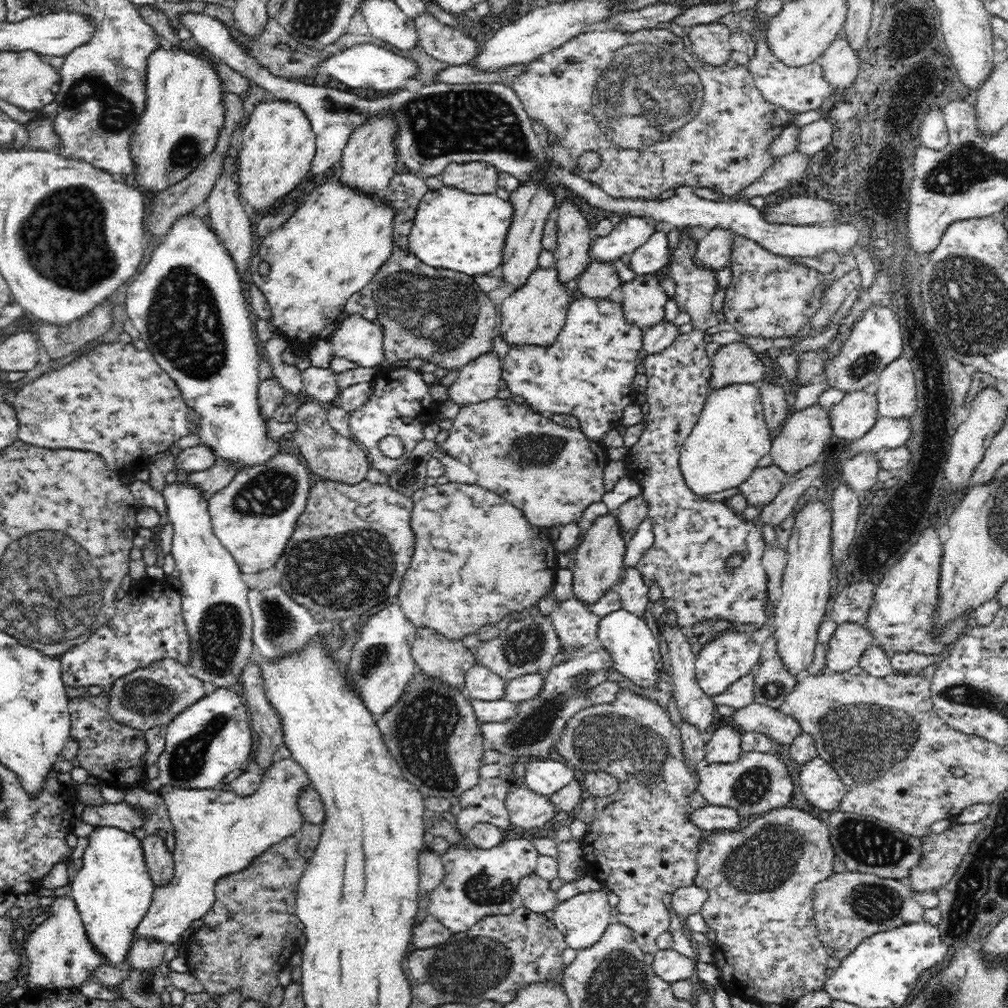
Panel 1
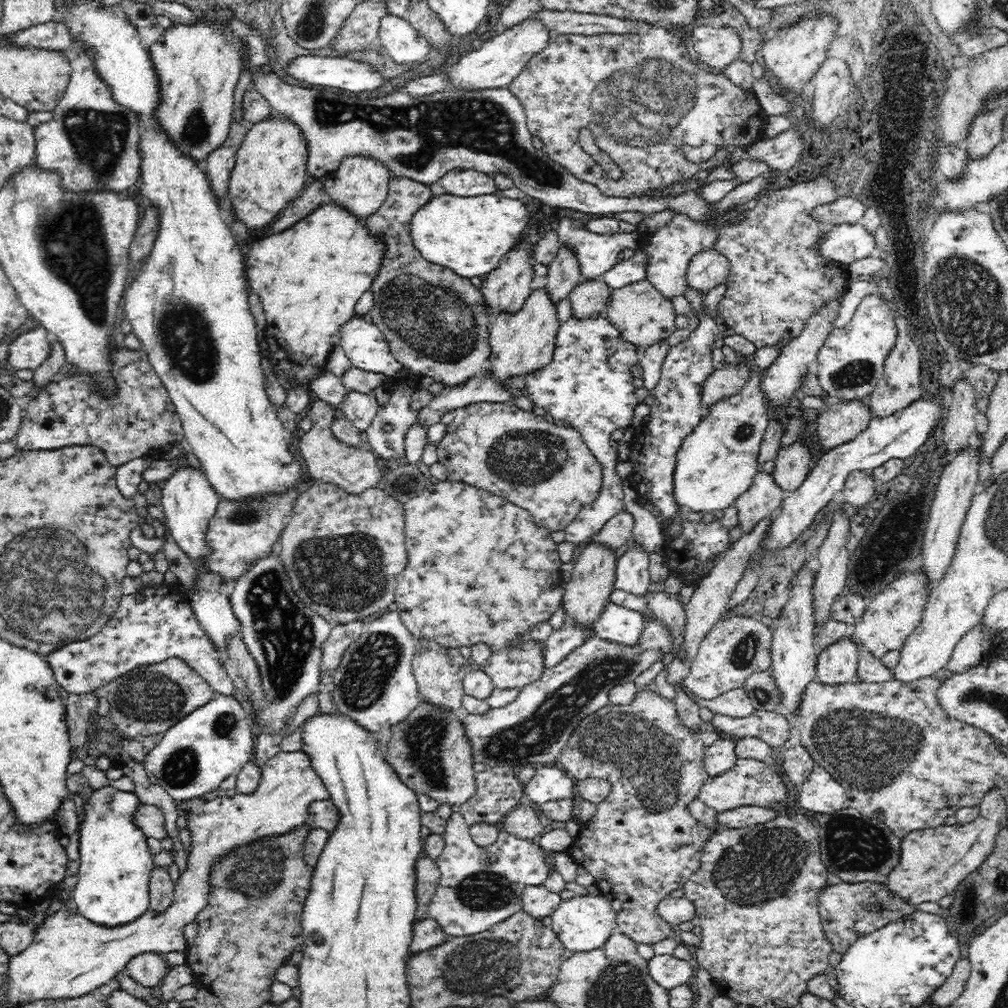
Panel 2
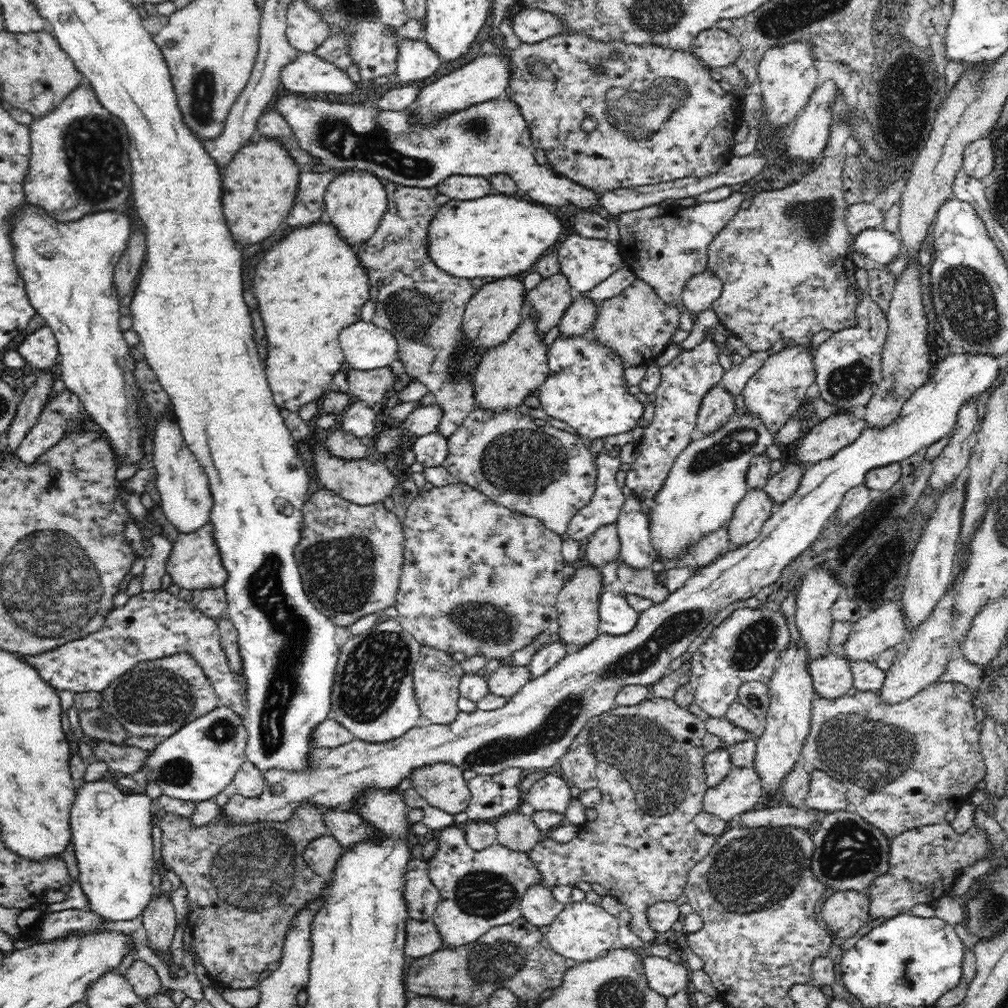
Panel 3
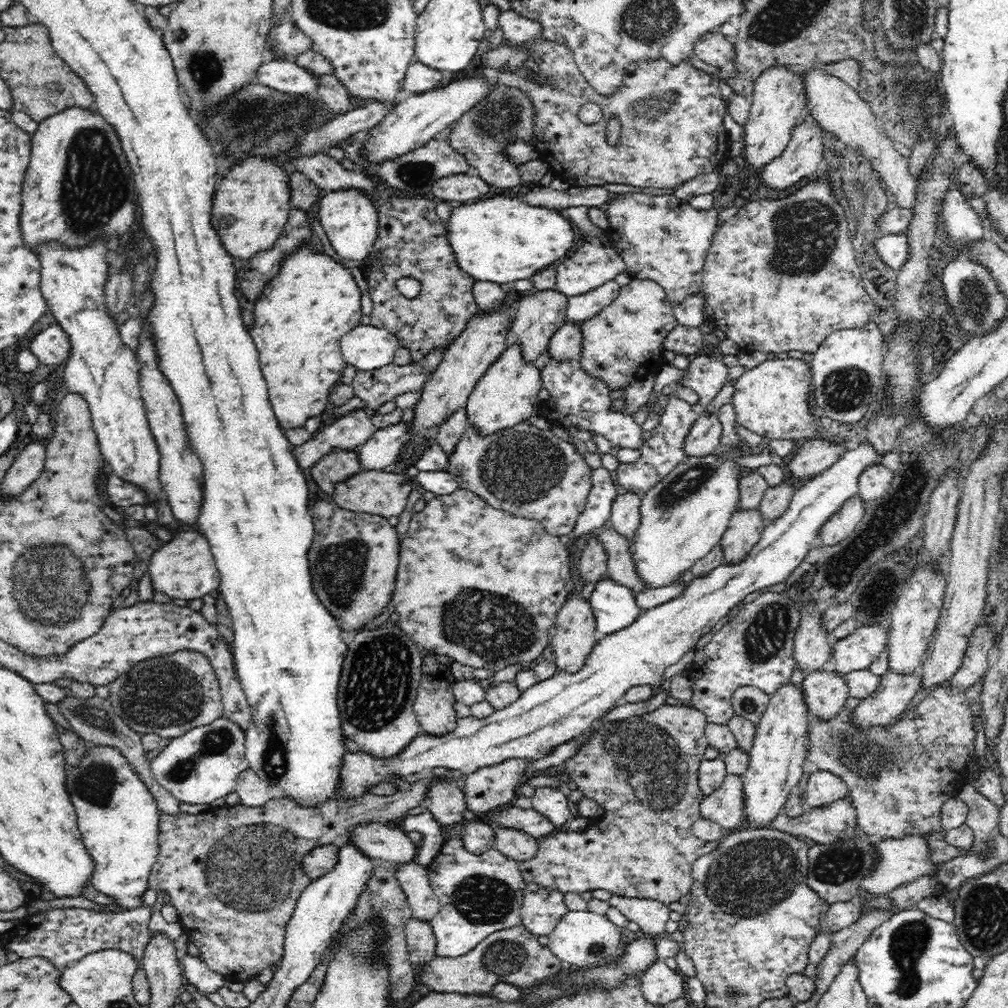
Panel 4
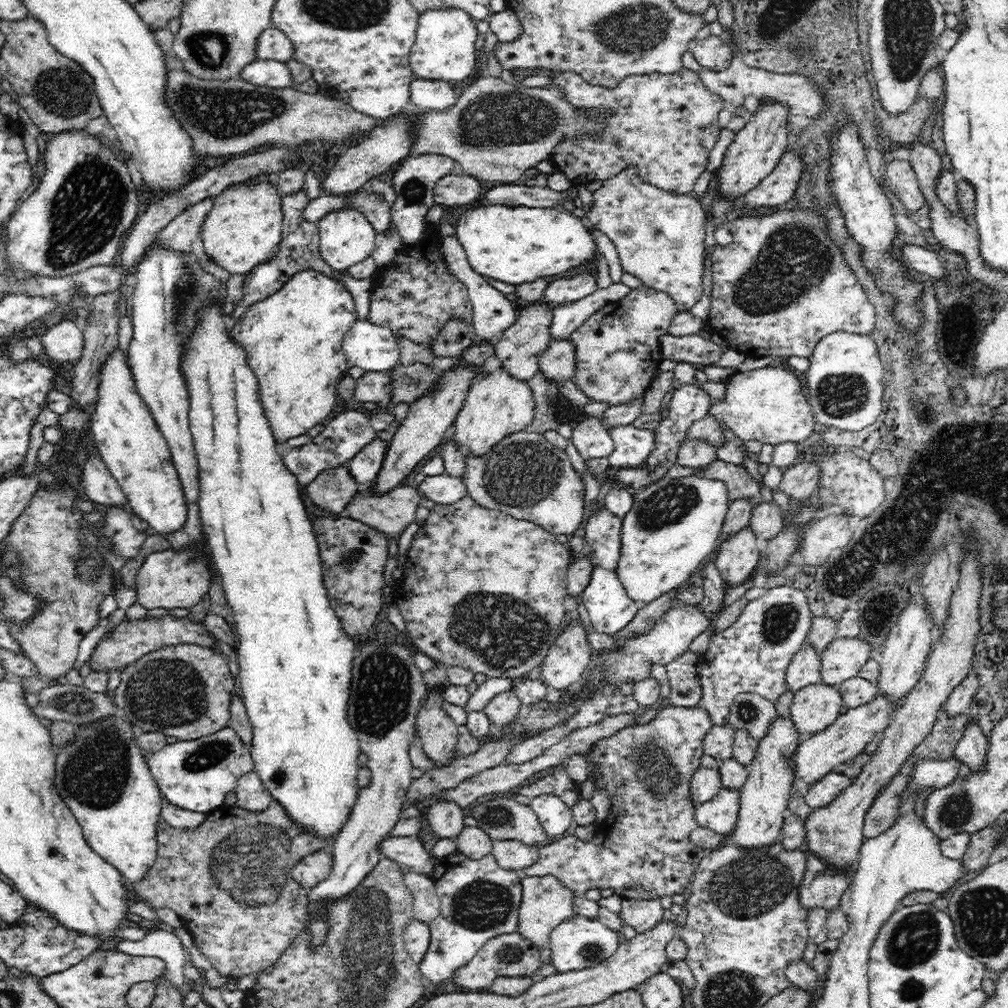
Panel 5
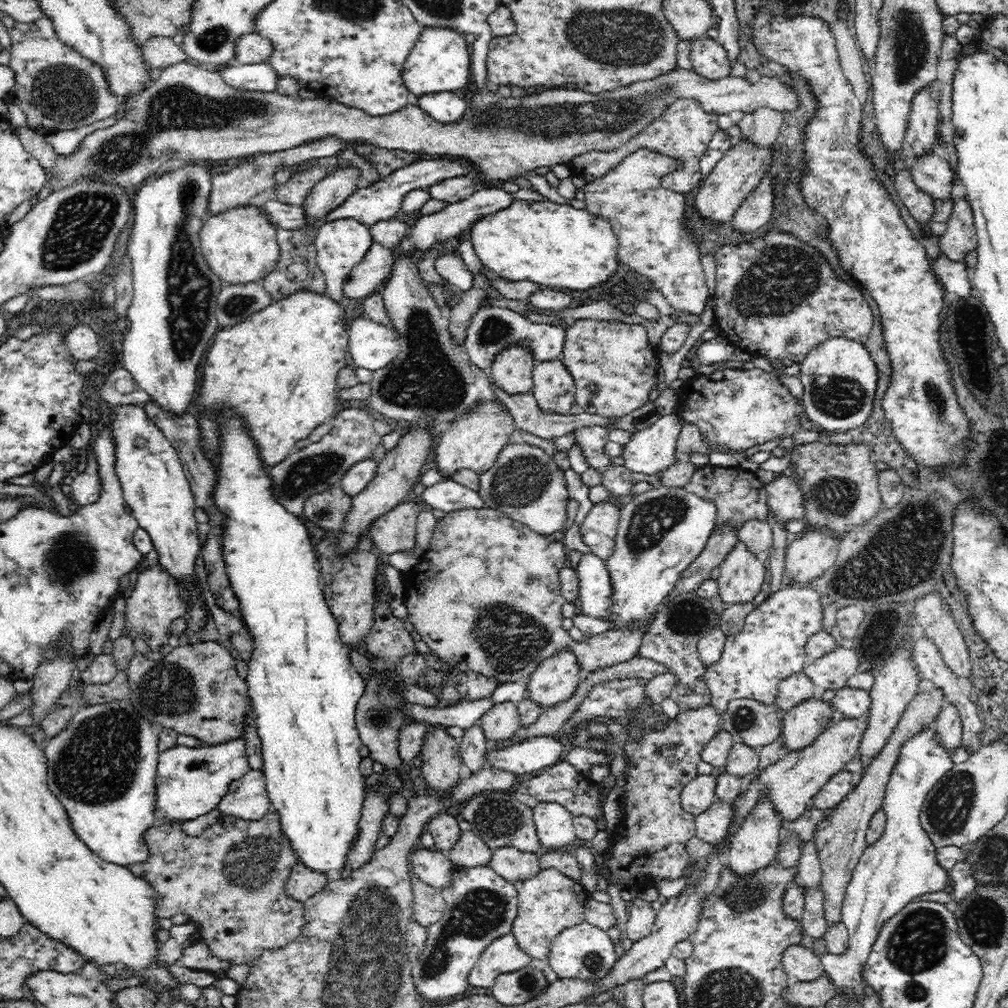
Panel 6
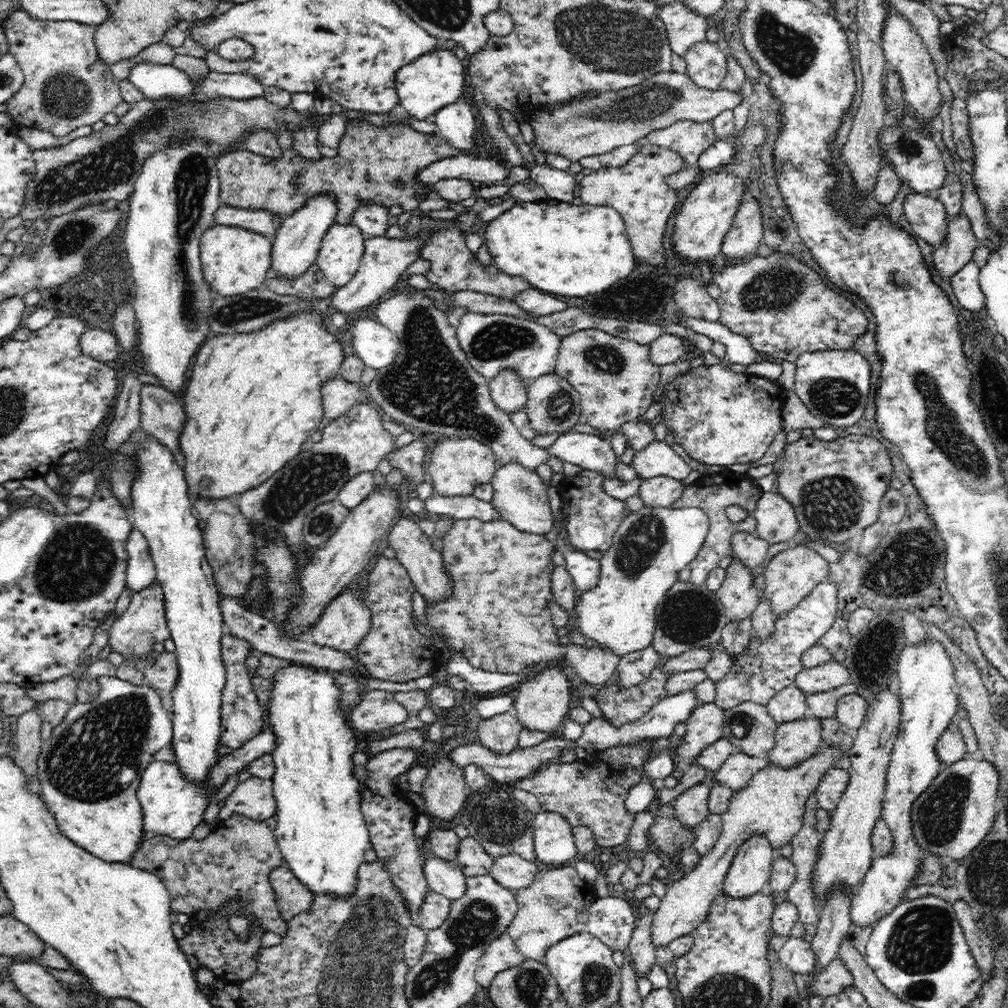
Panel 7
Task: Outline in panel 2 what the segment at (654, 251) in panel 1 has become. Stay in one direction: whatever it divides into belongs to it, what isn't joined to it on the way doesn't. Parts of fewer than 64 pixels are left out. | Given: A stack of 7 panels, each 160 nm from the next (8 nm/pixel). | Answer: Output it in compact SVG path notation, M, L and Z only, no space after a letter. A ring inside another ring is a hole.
M641 247L618 264L615 264L608 272L600 277L610 289L620 289L625 285L645 280L647 275L648 259Z

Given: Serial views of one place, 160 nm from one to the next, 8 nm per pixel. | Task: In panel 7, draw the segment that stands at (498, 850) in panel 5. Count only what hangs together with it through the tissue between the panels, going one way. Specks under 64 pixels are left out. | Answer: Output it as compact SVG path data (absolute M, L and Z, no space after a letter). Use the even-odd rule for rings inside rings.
M508 854L494 858L490 875L498 884L515 892L532 884L538 871L535 861L527 861L518 854Z

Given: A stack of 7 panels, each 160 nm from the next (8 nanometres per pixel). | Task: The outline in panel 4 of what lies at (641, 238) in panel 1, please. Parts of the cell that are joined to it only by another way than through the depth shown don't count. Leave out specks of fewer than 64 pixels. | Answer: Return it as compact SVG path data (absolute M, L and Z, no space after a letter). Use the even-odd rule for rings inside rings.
M585 241L576 251L568 254L555 268L555 290L566 297L581 296L599 288L602 284L614 280L618 275L627 272L626 263L620 258L618 251L611 245L607 247L598 241Z

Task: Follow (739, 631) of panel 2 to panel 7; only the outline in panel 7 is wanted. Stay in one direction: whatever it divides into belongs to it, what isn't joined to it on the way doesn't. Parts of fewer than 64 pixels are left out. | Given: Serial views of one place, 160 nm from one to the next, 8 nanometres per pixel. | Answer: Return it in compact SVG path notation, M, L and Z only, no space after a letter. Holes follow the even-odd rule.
M825 581L815 586L808 596L796 604L796 608L786 612L788 613L786 618L782 620L774 618L776 624L774 636L770 636L766 642L751 637L750 648L742 656L734 658L734 666L730 668L728 675L724 675L722 680L714 683L717 693L714 704L724 710L744 702L754 702L766 707L781 689L795 683L796 675L803 670L801 660L804 652L815 646L832 628L836 610L838 610L838 597L833 584Z

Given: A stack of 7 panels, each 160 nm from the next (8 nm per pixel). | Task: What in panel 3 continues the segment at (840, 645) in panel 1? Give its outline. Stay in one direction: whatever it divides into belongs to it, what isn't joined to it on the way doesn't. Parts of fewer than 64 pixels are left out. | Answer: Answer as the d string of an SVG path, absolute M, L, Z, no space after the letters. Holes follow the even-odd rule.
M834 653L810 661L809 670L817 697L842 697L853 687L851 662Z

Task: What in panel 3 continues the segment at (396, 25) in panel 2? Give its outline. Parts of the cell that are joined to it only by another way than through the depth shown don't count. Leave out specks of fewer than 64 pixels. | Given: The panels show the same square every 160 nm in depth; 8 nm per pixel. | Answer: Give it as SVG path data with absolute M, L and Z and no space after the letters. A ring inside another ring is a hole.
M422 37L416 40L402 38L396 42L396 68L402 85L420 82L436 74L440 56Z

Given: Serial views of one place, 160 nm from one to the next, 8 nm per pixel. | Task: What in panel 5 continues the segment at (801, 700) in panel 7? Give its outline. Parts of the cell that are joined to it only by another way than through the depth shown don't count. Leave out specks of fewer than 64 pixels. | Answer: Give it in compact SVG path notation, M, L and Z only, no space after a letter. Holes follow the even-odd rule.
M806 642L788 666L786 672L787 690L791 690L795 694L806 685L821 683L820 668L822 668L822 663L820 660L821 653L818 653L812 644Z

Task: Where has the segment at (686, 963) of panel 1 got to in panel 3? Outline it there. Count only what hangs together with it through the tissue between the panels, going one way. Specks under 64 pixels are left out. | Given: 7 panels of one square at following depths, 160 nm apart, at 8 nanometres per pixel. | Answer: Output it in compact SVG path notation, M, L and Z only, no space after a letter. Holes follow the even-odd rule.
M647 956L643 958L643 971L649 987L662 996L674 996L688 990L690 969L686 963L671 962L668 957Z

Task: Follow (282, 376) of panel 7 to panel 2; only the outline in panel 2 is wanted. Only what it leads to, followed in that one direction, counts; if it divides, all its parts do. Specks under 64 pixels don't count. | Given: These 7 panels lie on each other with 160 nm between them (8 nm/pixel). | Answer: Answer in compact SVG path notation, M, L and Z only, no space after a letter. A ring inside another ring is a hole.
M332 201L331 204L318 206L290 228L267 234L250 248L245 256L247 284L250 292L258 294L261 300L266 318L264 338L268 344L268 359L272 372L287 391L292 386L301 386L309 391L310 380L325 370L328 354L339 345L340 329L351 318L358 316L354 311L356 302L373 286L387 247L383 238L379 233L372 233L360 218L352 216L344 206Z

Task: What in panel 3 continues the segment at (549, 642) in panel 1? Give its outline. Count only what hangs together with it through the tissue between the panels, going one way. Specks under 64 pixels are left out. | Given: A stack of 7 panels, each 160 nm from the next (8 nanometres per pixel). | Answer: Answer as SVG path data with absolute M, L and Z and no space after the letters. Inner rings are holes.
M500 666L487 679L489 693L509 700L523 688L531 678L530 666Z

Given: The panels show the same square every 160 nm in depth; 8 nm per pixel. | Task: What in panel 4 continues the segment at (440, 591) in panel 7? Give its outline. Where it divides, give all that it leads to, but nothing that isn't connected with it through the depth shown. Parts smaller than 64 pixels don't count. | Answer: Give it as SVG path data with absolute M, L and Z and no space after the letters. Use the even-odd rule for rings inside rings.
M364 469L354 476L346 477L345 480L338 482L334 486L332 498L340 508L390 518L390 516L398 517L406 510L406 502L408 502L410 492L412 492L412 476L394 473L392 469Z

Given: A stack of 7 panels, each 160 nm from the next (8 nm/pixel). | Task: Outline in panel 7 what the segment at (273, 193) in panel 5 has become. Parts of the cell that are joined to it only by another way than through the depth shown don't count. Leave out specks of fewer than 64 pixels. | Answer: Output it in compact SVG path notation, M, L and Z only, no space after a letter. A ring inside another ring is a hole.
M213 224L203 232L199 247L204 279L216 297L243 295L271 276L272 241L264 234L235 225Z

